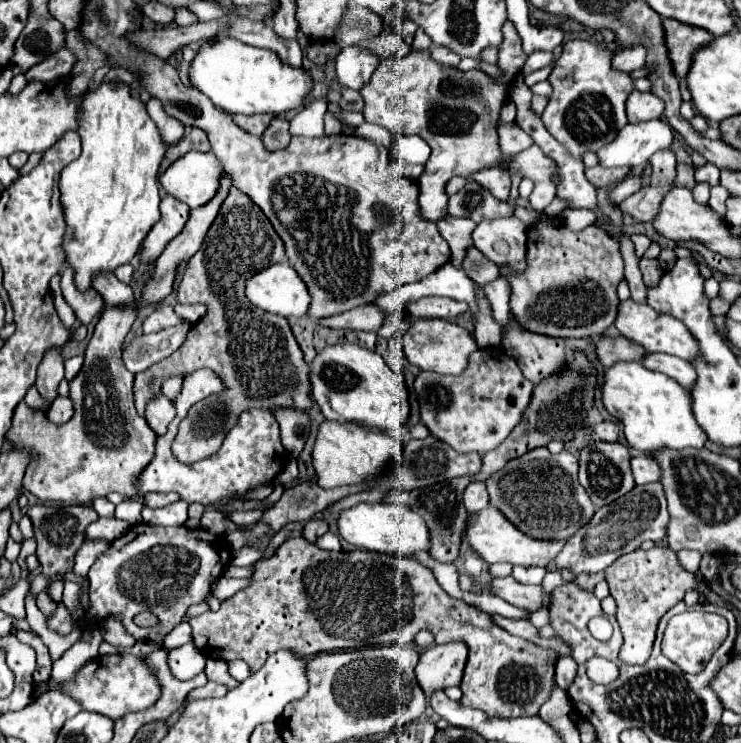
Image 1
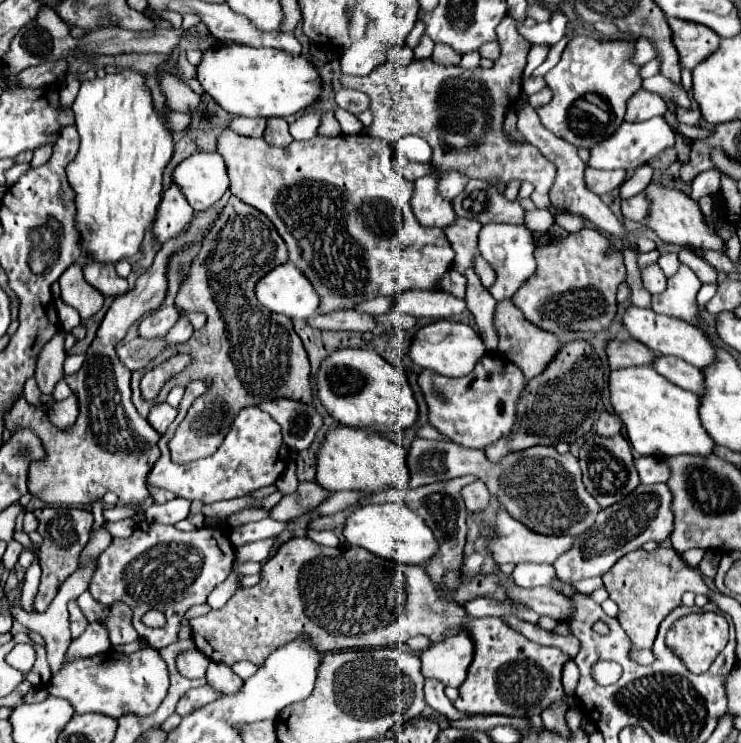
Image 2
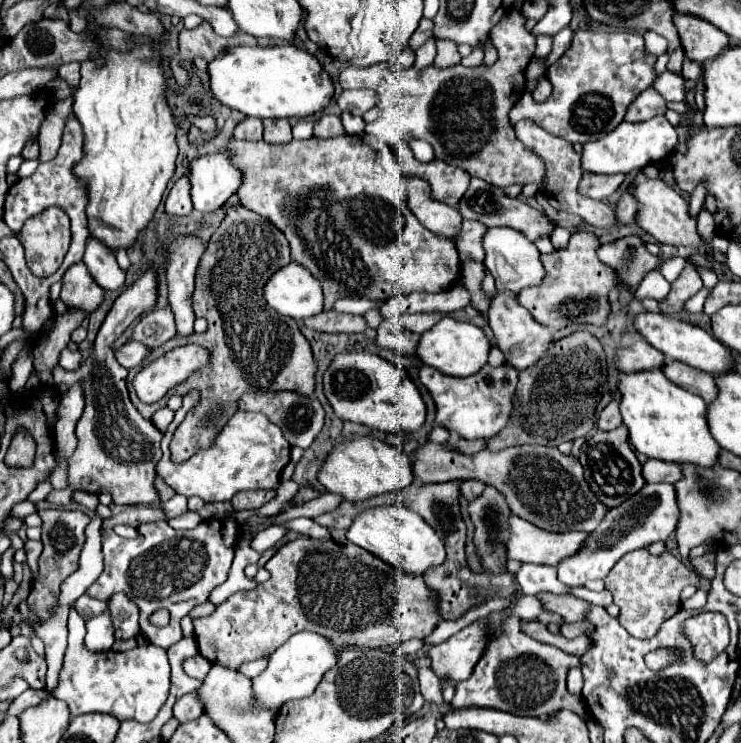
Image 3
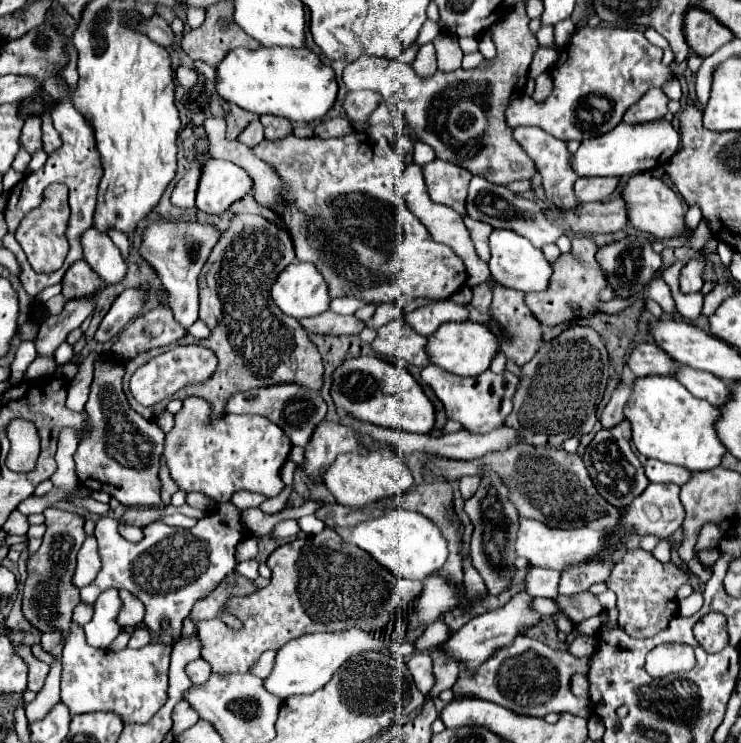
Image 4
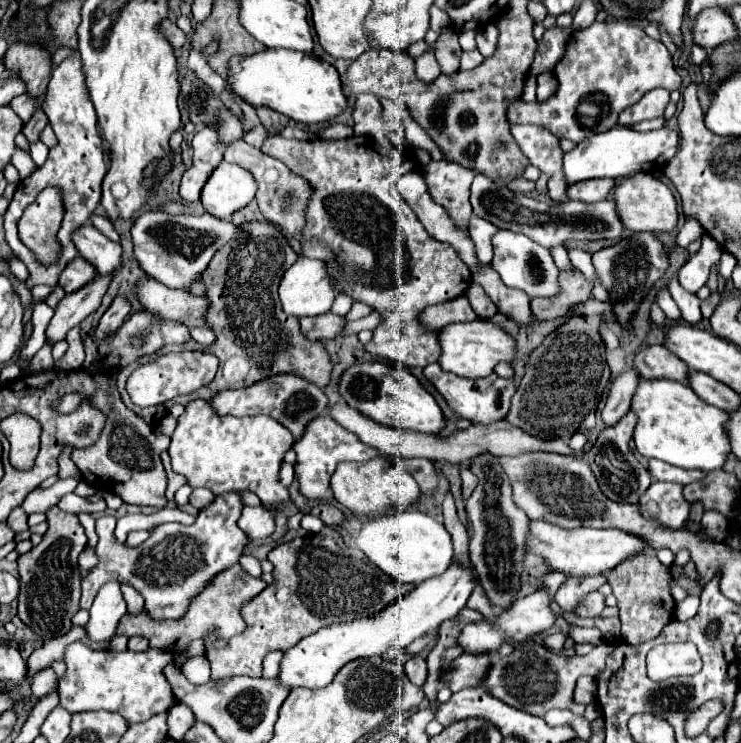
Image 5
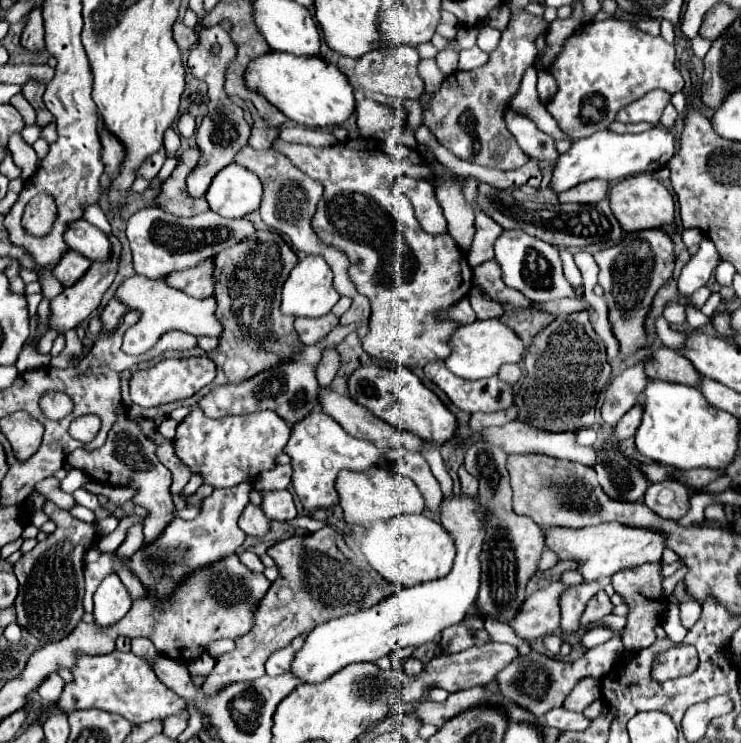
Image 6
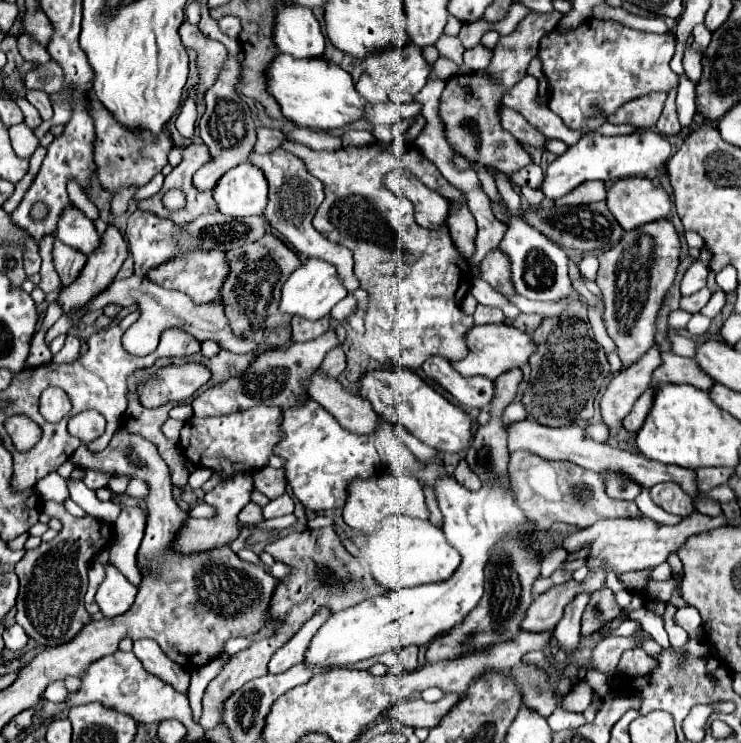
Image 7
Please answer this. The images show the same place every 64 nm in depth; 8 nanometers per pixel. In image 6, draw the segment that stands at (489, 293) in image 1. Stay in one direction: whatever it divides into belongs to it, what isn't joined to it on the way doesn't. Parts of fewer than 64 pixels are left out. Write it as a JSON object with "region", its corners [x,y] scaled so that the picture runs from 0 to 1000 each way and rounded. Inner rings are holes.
{"region":[[[680,310],[669,328],[669,353],[677,363],[677,377],[683,385],[702,390],[718,406],[737,406],[737,404],[756,404],[756,401],[775,401],[775,390],[769,388],[767,377],[758,369],[758,355],[753,347],[753,336],[726,320],[713,318],[704,310]]]}

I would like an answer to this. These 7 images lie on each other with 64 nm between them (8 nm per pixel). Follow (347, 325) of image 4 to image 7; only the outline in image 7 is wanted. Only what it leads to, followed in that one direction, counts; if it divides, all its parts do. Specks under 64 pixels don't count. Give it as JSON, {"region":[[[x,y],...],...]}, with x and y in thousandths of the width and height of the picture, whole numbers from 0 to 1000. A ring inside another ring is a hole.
{"region":[[[408,425],[394,428],[394,458],[397,460],[416,460],[435,452],[445,441],[445,425],[437,425],[426,433],[413,431]]]}

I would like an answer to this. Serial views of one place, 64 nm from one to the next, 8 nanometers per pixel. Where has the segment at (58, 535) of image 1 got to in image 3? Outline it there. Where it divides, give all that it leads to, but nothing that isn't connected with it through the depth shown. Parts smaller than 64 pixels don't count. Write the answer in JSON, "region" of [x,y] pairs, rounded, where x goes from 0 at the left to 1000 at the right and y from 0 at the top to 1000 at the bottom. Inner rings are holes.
{"region":[[[51,686],[57,697],[57,748],[54,748],[54,770],[40,794],[38,816],[43,826],[67,826],[76,816],[76,805],[81,799],[81,786],[105,764],[105,748],[111,743],[111,732],[116,727],[116,708],[121,705],[121,694],[105,686]]]}

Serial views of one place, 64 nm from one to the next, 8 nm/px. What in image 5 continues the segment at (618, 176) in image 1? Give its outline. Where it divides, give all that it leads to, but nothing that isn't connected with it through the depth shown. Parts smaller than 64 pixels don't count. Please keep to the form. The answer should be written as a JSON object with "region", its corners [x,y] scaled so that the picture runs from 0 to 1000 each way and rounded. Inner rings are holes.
{"region":[[[788,242],[775,250],[767,250],[767,266],[783,272],[807,272],[821,266],[831,253],[831,242]]]}

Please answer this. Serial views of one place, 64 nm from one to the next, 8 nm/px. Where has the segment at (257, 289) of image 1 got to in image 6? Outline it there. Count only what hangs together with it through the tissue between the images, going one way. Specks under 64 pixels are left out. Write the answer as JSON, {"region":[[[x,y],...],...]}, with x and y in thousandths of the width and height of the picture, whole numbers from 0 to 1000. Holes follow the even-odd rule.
{"region":[[[413,345],[394,361],[389,377],[381,385],[381,423],[429,428],[443,423],[456,401],[459,396],[448,385],[448,363],[440,350],[435,350],[432,345]]]}

